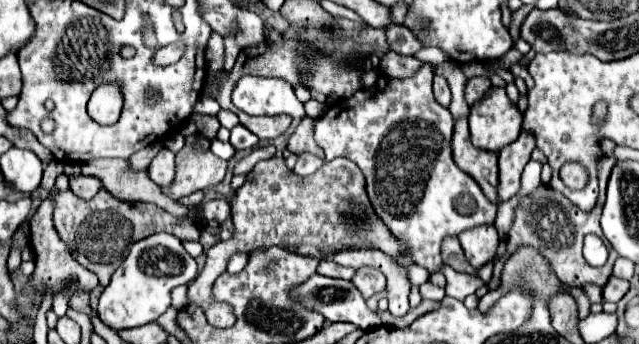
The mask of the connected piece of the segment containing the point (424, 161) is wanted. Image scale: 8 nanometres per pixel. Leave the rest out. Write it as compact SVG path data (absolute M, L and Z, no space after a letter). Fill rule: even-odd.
M425 64L413 78L387 78L383 88L359 90L351 98L329 106L313 126L319 154L299 152L293 172L309 176L339 156L355 162L367 180L367 194L377 216L409 248L407 258L435 274L443 268L443 238L457 236L473 226L493 224L497 206L455 164L451 152L455 120L433 98L431 80L431 64Z

